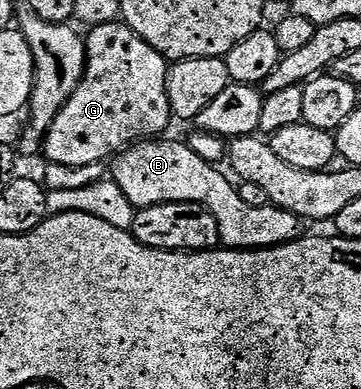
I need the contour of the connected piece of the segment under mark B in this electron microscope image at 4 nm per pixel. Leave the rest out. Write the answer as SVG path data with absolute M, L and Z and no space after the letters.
M151 138L131 144L126 151L113 157L112 178L120 190L124 190L128 202L132 202L135 210L176 202L202 204L216 218L218 238L221 247L226 250L277 248L279 244L289 244L291 240L299 239L299 217L283 208L257 208L249 204L234 189L235 181L221 172L221 167L200 158L200 154L196 154L189 143L182 141L181 144L178 140L166 139Z

